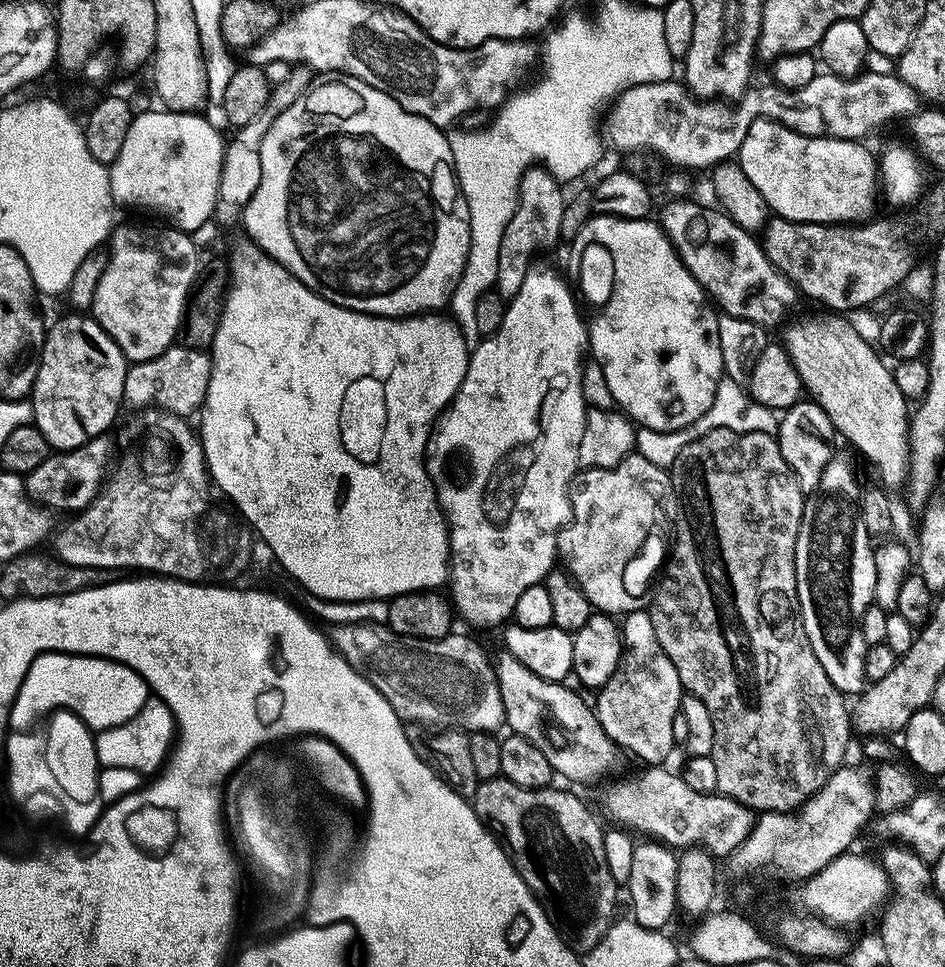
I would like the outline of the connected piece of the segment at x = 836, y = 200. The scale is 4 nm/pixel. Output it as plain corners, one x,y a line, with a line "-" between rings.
756,120
750,126
746,133
746,138
742,141
742,146
738,153
738,163
742,166
742,170
746,174
746,178
750,178
750,182
754,182
754,186
758,189
758,194
762,194
765,204
775,215
781,216
783,220
793,220
794,222
802,222
803,224
846,224
855,226
861,222
868,222
873,219
872,211
876,208
876,160
872,157
872,152
868,148
863,148
863,143
853,140
832,139
827,134
820,136
803,136
792,128
780,125
777,120

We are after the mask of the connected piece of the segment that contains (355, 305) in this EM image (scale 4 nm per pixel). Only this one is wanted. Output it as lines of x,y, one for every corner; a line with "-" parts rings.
332,78
329,84
317,83
294,102
270,126
266,138
262,138
262,182
244,207
242,221
247,239
257,244
267,256
277,260
290,270
306,287
322,298
355,312
369,312
371,316
403,318
432,314
449,303
456,281
462,278
462,270
468,261
470,250
470,210
466,198
460,192
456,169
452,166
452,151
445,129
434,126
426,118
408,112
390,94
362,82
358,78

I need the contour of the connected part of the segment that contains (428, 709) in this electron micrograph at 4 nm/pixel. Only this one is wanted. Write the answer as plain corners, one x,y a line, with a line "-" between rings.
338,624
331,629
330,643
333,648
339,652
342,658
346,658
346,662
350,662
350,666
358,673
362,674
362,678
366,678
370,682
370,686
374,686
374,690
378,690
378,694
382,694
382,698
386,698
386,702
390,702
390,706
396,711
400,719
412,726
431,726
436,730
463,730
469,734
473,732
490,732
495,733
499,724
505,723
504,719
504,703
502,702
502,694
496,676
496,664
490,657
484,653
484,648
476,640
471,640
468,636
456,636
457,634
449,634
441,638
441,640
423,640
422,638
414,638
413,636
403,636
389,628
387,624

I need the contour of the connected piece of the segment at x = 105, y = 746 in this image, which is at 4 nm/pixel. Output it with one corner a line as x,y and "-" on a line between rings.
150,700
146,708
140,708
140,712
130,712
130,716
115,720
114,726
100,724
100,758
106,764
124,766
124,770
130,770
132,774
140,772
142,768
164,768
166,778
169,778
168,768
172,768
172,740
178,738
182,738
180,726
170,720
170,714
160,702

